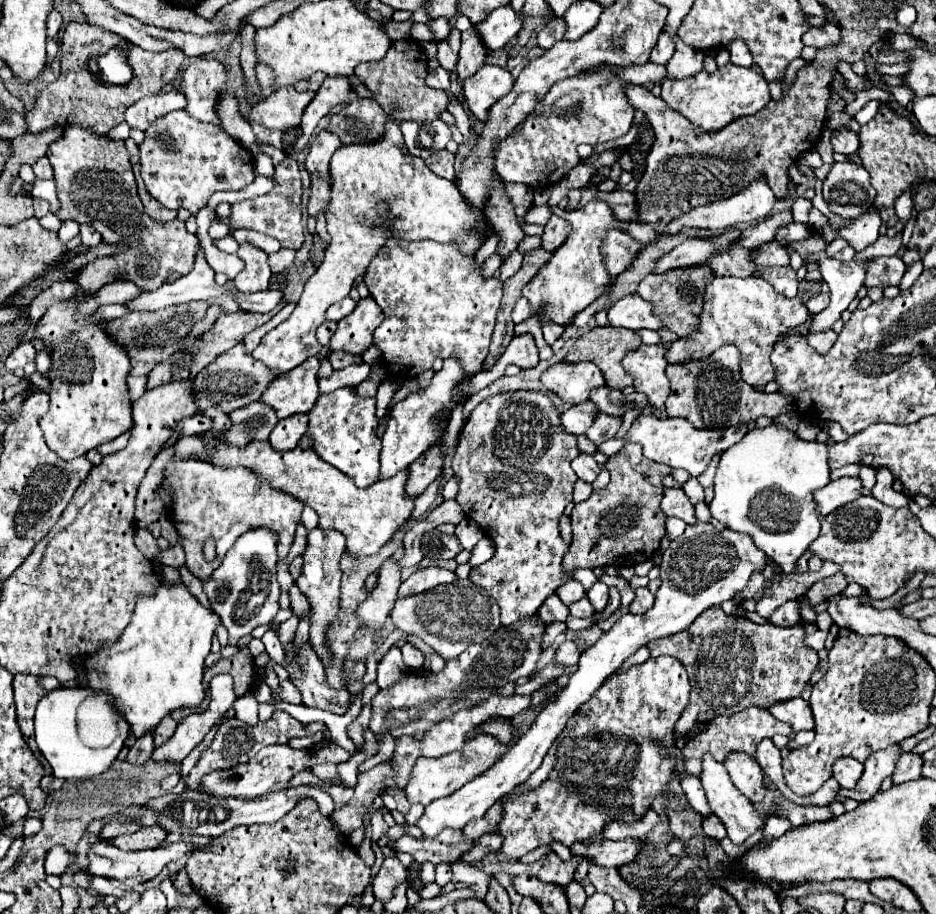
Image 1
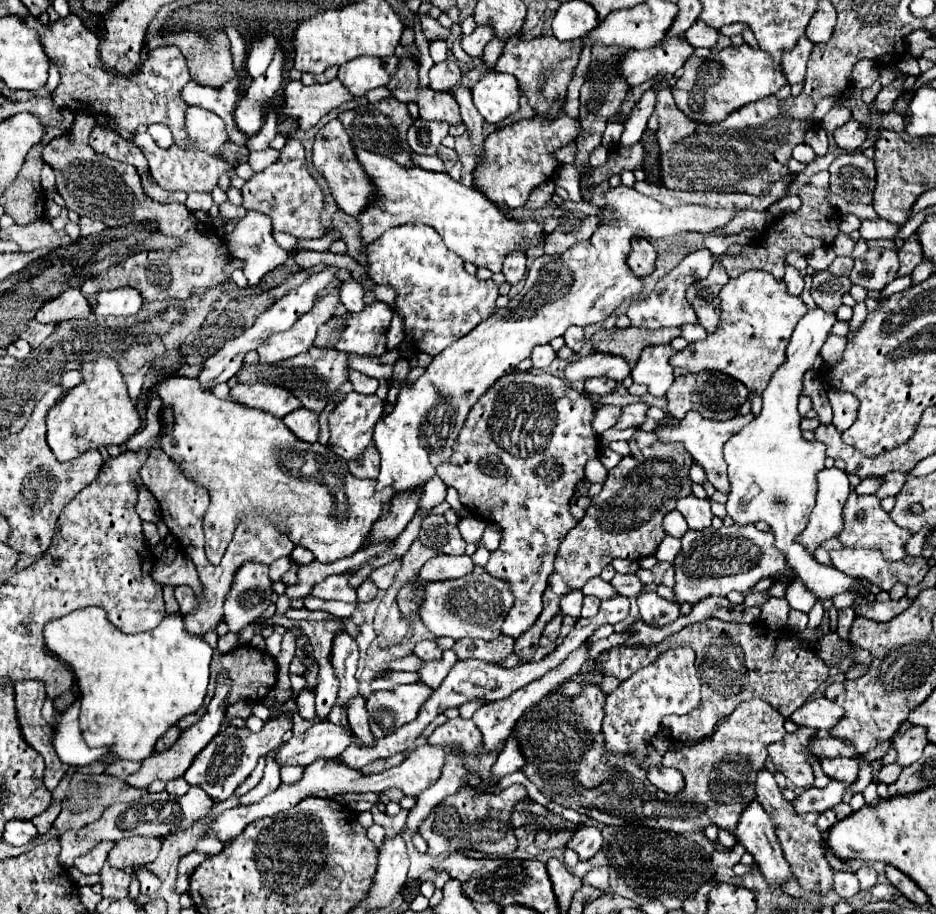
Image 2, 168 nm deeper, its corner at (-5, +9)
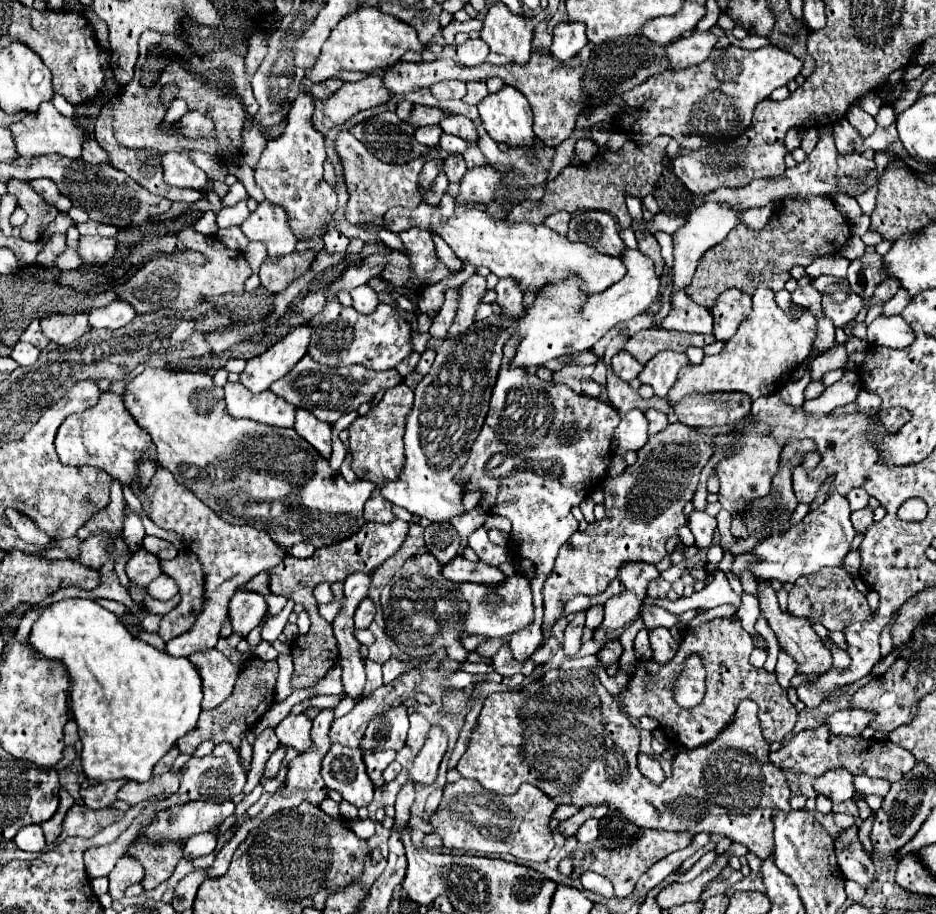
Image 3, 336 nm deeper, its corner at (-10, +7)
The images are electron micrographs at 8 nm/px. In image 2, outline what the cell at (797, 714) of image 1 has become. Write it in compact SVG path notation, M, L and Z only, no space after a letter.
M815 698L815 700L807 700L803 708L795 710L791 714L791 720L797 726L807 726L807 728L833 728L843 716L845 716L843 708L839 708L831 700Z

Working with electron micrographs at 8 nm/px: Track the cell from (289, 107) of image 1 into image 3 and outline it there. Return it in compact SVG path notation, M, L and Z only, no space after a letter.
M368 76L358 82L344 82L342 88L330 98L314 102L316 110L312 114L312 126L320 134L328 134L332 128L340 126L356 112L384 104L390 98L392 94L384 88L378 76Z

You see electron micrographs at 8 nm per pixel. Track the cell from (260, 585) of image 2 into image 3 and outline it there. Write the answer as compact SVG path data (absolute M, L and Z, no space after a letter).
M238 590L232 596L232 602L228 606L228 618L234 628L234 632L246 636L252 628L258 626L262 616L266 614L268 606L264 602L264 596L250 590Z

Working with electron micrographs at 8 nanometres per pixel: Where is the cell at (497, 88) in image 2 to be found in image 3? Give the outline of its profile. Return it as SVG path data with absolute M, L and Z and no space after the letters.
M504 84L502 90L480 100L478 112L486 132L496 142L506 142L508 146L532 144L532 110L520 90Z

